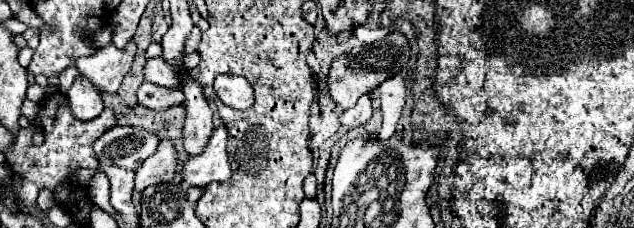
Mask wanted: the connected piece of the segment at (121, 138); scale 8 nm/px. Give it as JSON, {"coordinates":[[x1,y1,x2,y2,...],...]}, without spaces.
{"coordinates":[[114,127,94,143,94,153,104,165,136,171,150,155,154,155,158,143,158,135,148,133,142,127]]}

